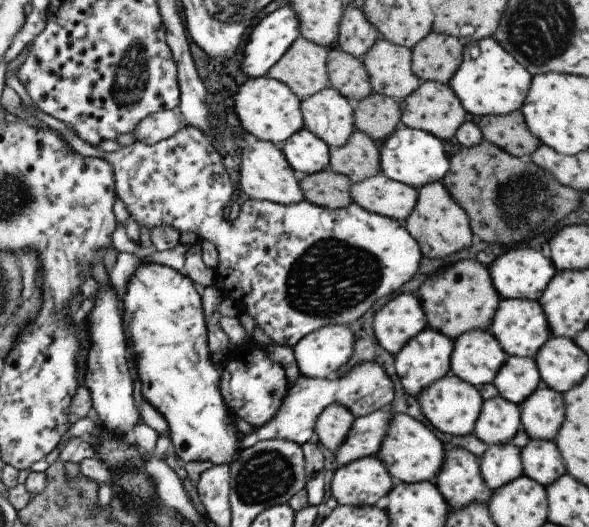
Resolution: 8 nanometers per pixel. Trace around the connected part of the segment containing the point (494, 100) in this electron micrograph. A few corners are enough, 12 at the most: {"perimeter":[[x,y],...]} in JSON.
{"perimeter":[[492,36],[447,83],[471,115],[518,110],[532,75]]}

